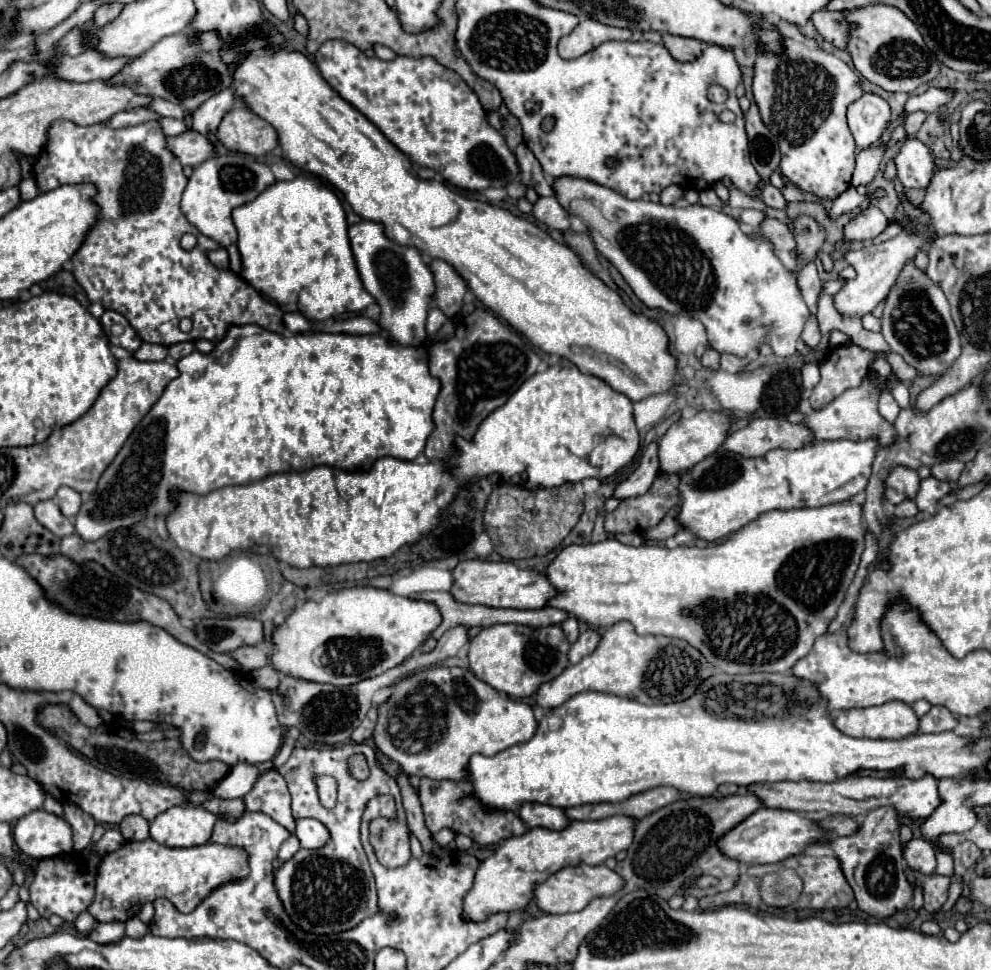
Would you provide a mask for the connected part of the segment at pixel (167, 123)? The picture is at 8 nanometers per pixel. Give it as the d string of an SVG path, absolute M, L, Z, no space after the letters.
M161 118L159 124L161 124L165 136L177 136L177 134L181 134L181 132L187 130L185 122L183 120L177 120L177 118Z

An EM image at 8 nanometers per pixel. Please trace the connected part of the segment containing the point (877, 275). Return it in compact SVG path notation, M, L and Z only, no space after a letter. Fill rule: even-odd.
M917 226L917 232L903 230L899 236L895 236L889 242L867 244L859 250L851 250L849 254L845 254L843 258L847 260L847 264L851 264L857 270L857 278L847 280L843 284L843 288L833 296L833 304L835 304L837 312L843 318L861 318L865 314L871 314L887 298L889 288L893 286L897 274L901 272L901 266L905 266L905 262L913 260L917 250L927 246L929 240L931 240L931 230L923 230L921 226Z

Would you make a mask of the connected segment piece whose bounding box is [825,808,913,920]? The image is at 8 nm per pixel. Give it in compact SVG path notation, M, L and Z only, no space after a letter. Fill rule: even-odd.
M877 808L867 815L851 816L859 824L859 832L847 838L825 842L837 854L843 874L855 892L859 908L879 920L887 920L913 900L913 888L905 878L905 860L899 842L899 814L893 808Z

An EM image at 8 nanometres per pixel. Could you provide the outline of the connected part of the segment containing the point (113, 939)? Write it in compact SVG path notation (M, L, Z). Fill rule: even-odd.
M107 922L99 924L95 930L89 932L89 938L97 944L117 944L125 936L125 924L123 922Z

